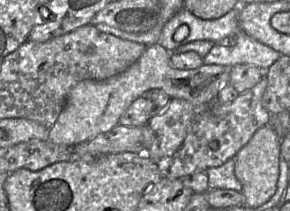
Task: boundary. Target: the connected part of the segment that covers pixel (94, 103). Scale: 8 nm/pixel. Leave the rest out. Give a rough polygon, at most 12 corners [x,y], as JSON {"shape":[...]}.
{"shape":[[156,43],[105,81],[69,91],[47,139],[74,147],[109,132],[151,89],[215,102],[231,67],[178,70]]}

